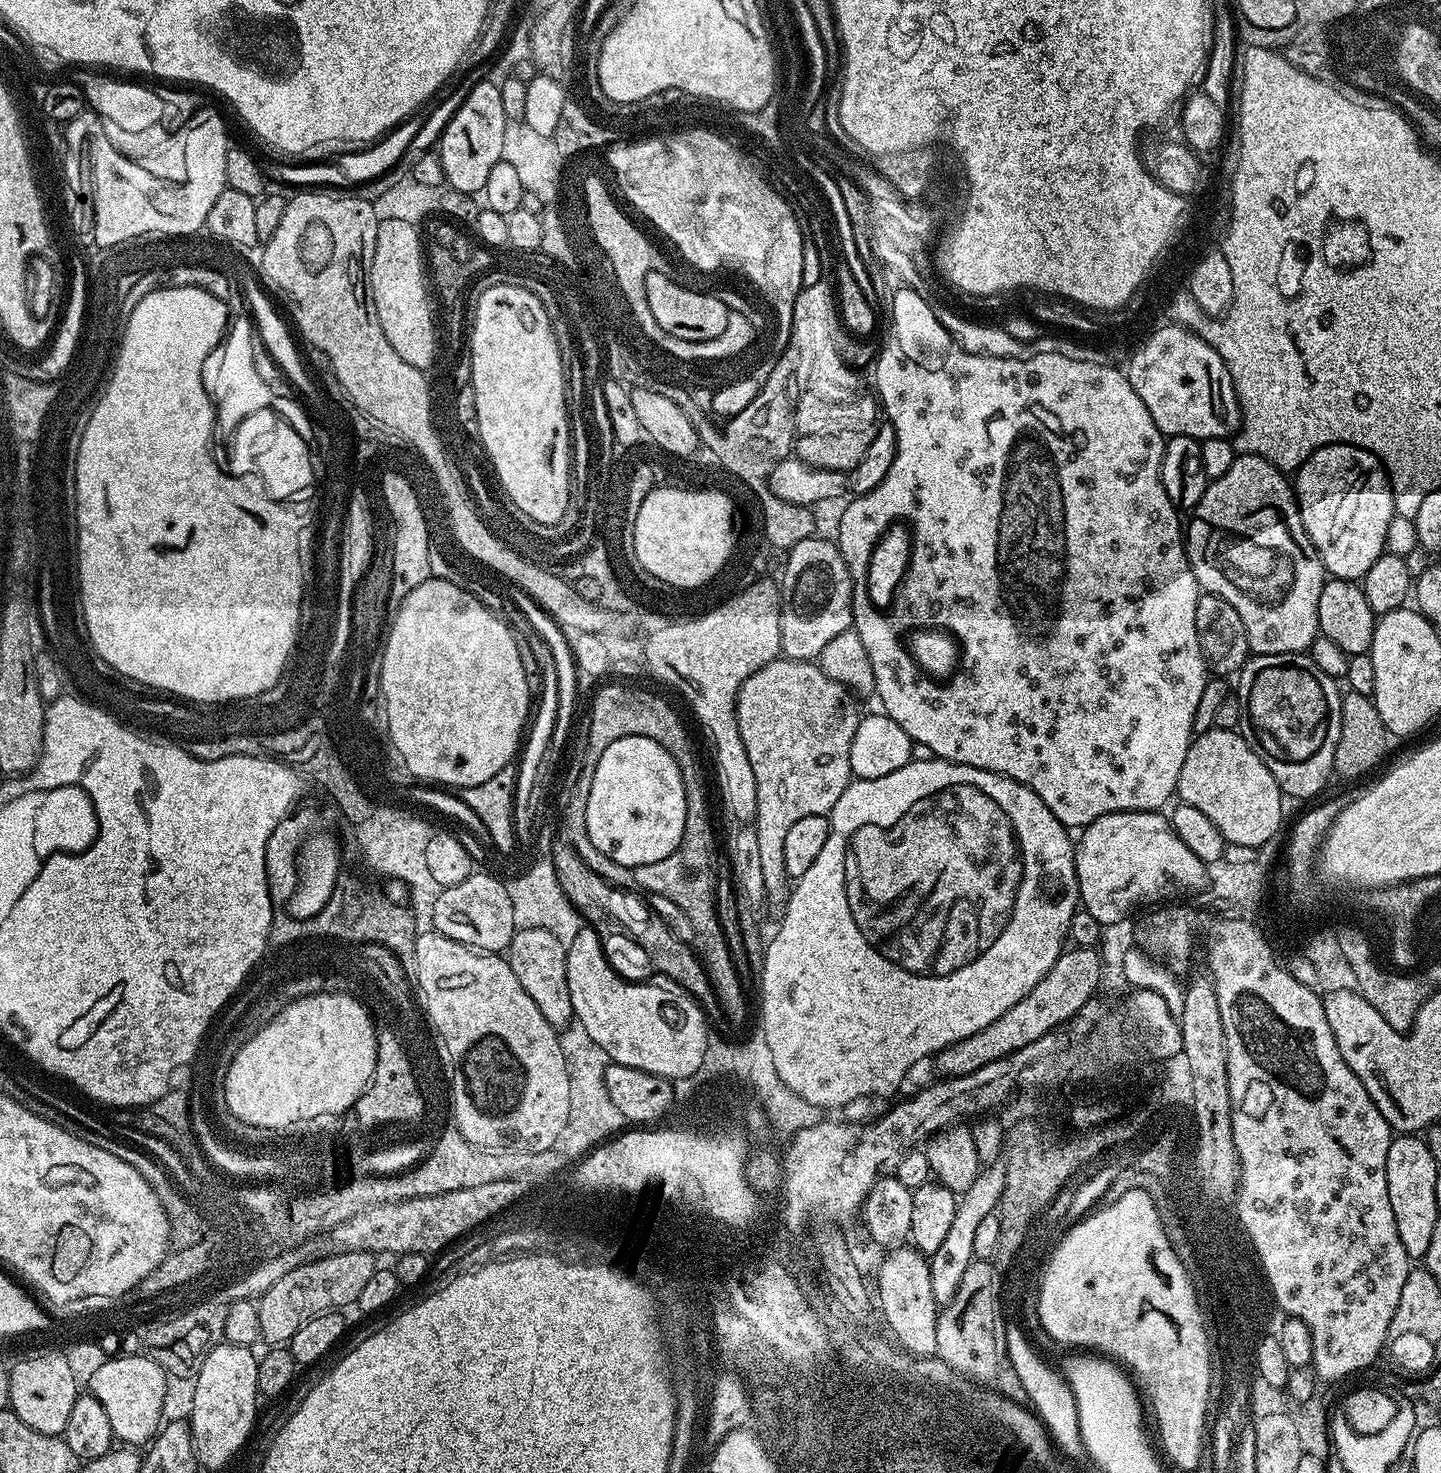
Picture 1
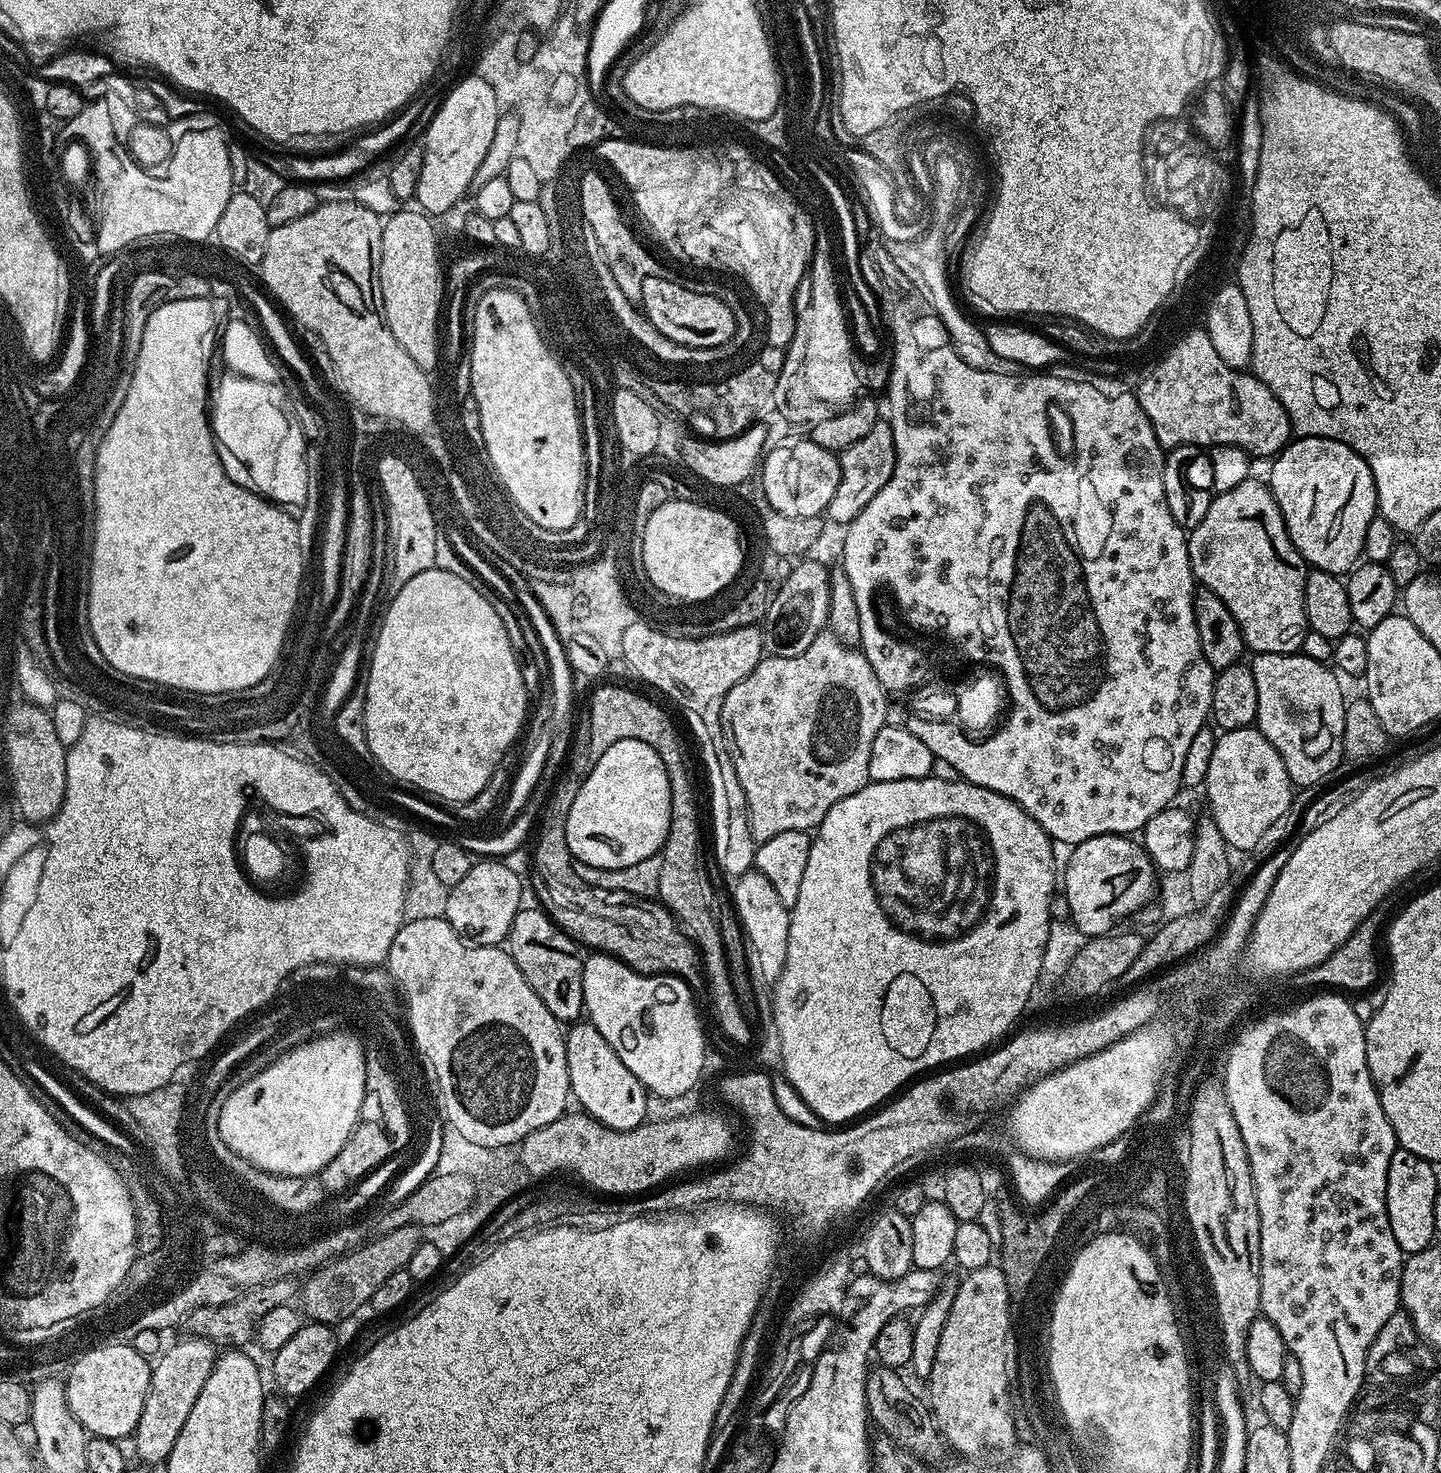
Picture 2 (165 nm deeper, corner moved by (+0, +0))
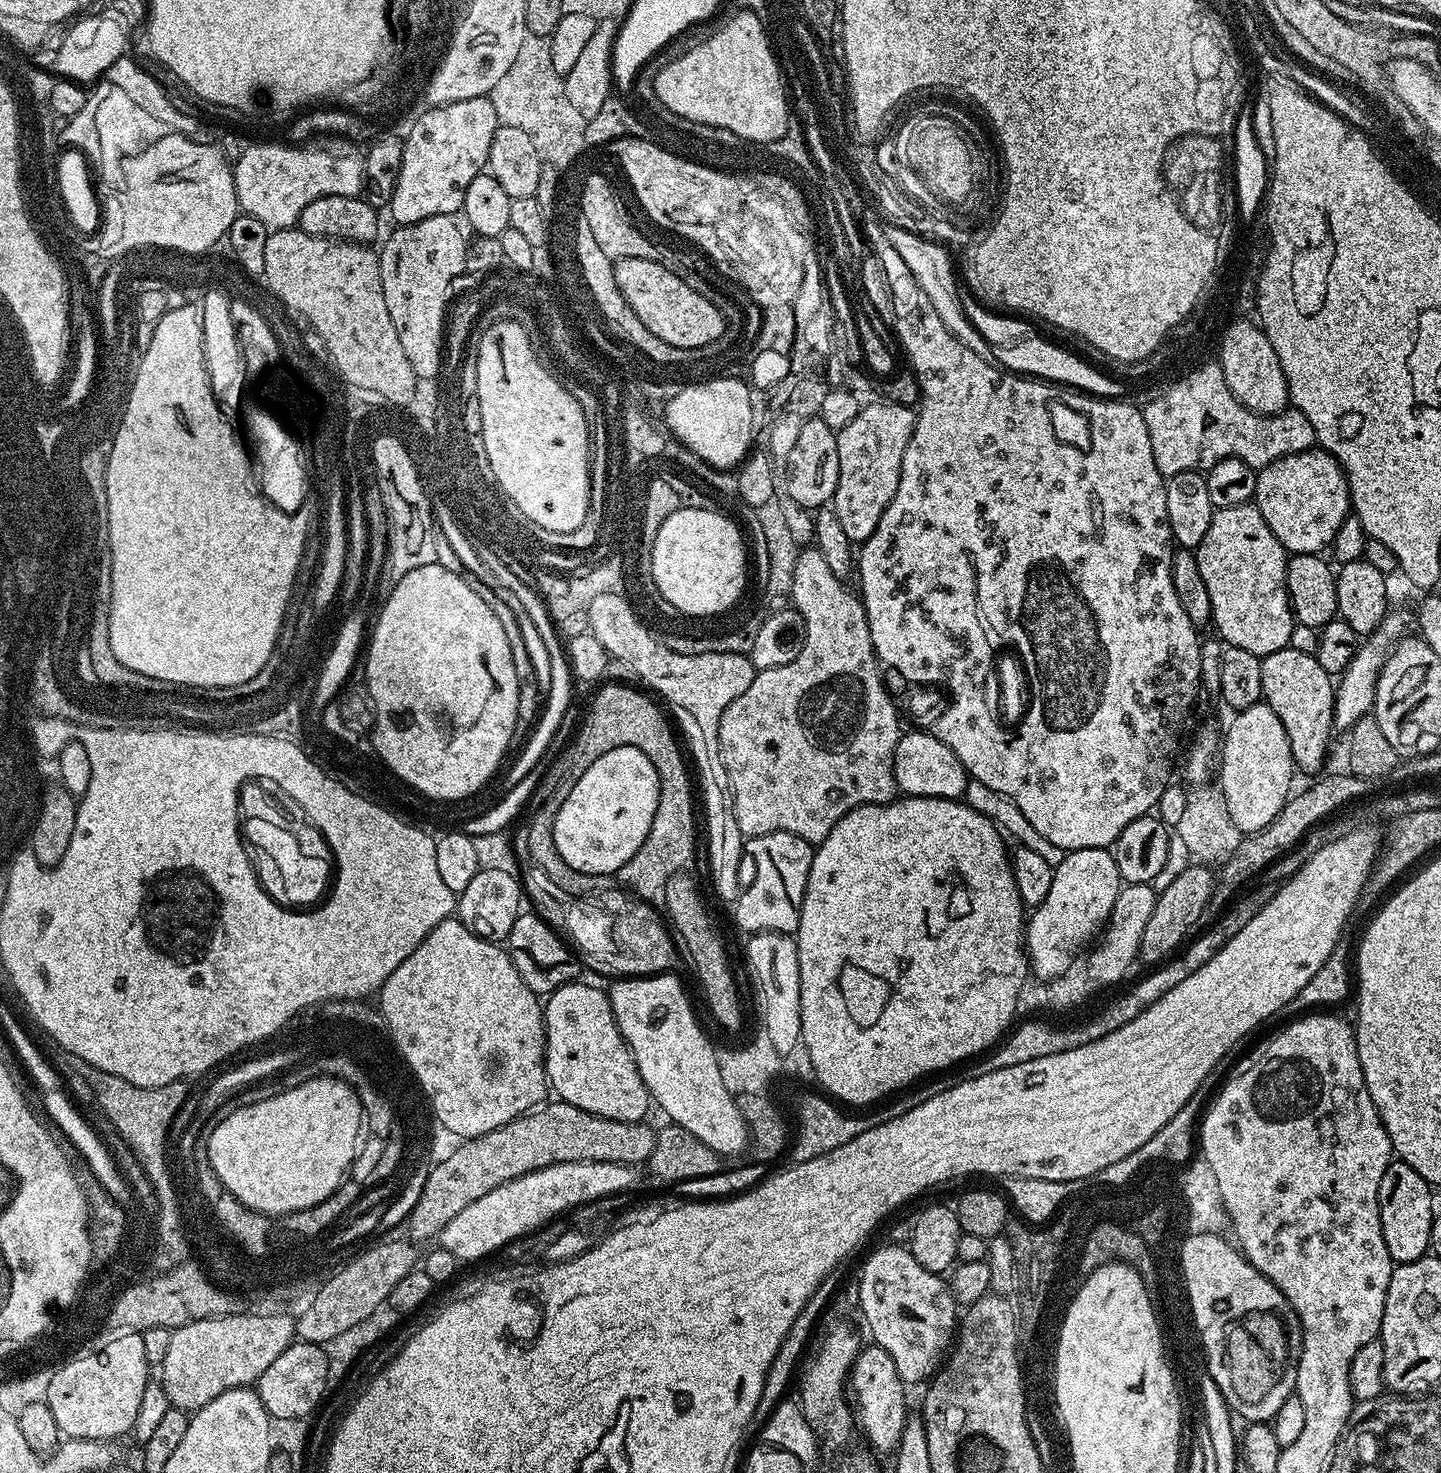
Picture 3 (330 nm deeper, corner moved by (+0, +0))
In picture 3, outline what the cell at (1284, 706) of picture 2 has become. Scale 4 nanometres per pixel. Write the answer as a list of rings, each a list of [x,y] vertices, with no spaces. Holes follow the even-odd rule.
[[[1291,646],[1263,657],[1262,690],[1263,703],[1269,704],[1278,714],[1278,722],[1290,738],[1290,750],[1297,769],[1304,772],[1319,773],[1324,764],[1324,755],[1328,752],[1328,739],[1334,733],[1332,708],[1336,704],[1336,689],[1333,677],[1316,661],[1315,656],[1302,654]]]

